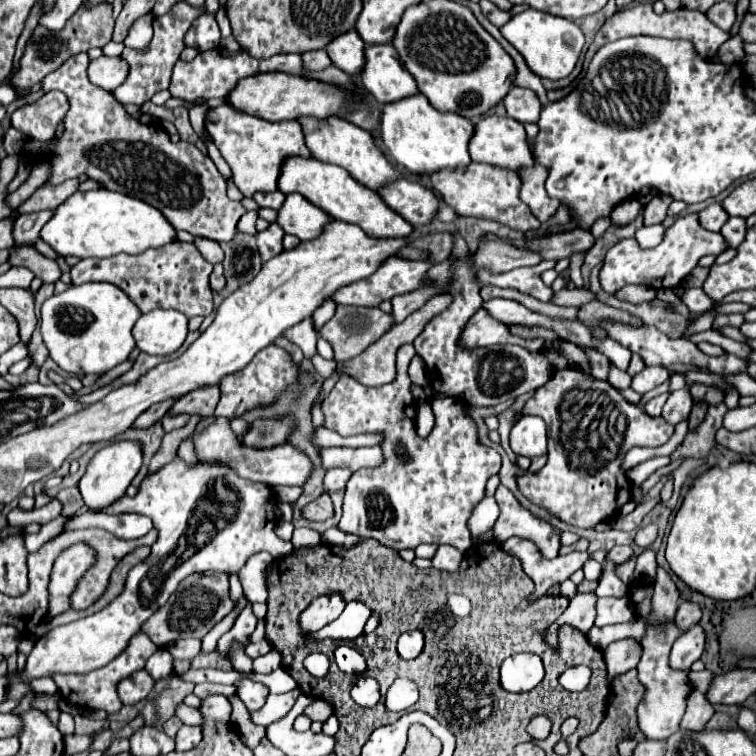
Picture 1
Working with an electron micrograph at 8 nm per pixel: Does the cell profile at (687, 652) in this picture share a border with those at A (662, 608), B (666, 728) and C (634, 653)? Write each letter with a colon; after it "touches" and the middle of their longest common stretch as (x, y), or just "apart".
A: apart
B: touches (669, 656)
C: apart

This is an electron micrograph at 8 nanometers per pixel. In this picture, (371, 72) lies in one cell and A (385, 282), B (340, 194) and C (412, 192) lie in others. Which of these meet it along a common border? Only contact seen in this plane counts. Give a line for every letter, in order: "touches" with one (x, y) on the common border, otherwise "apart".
A: apart
B: apart
C: apart

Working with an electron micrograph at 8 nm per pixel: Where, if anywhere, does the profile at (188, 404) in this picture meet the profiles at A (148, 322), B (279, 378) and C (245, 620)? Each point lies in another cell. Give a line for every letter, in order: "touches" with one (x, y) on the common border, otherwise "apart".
A: apart
B: touches (219, 399)
C: apart

